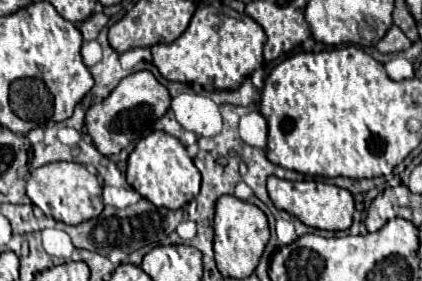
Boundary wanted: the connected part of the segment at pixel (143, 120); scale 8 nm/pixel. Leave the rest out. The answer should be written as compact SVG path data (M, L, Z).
M134 72L126 76L108 98L104 98L98 104L92 104L86 110L86 128L88 134L96 146L96 150L104 156L118 154L122 148L126 148L132 140L140 140L148 136L154 130L154 122L164 116L164 112L170 106L170 94L168 90L154 78L152 72Z

